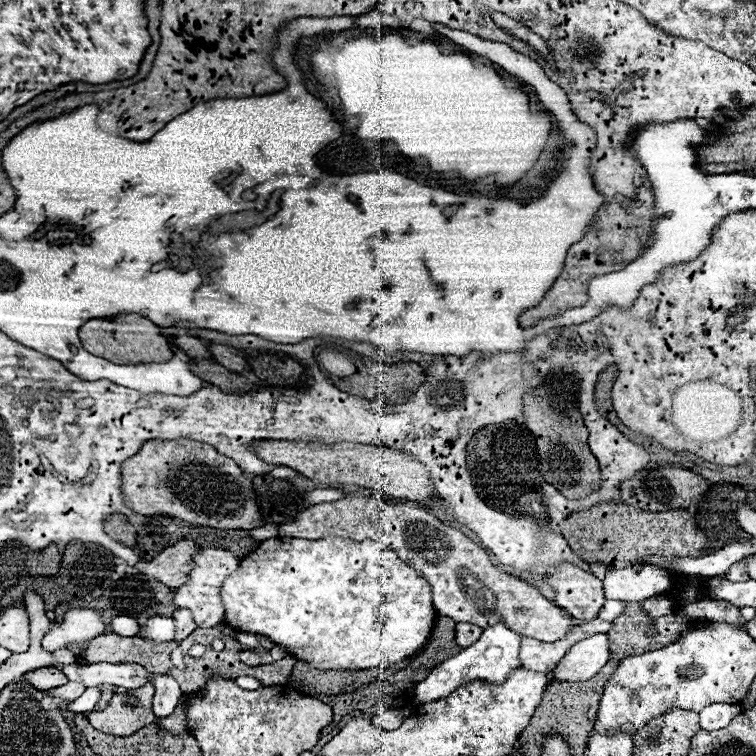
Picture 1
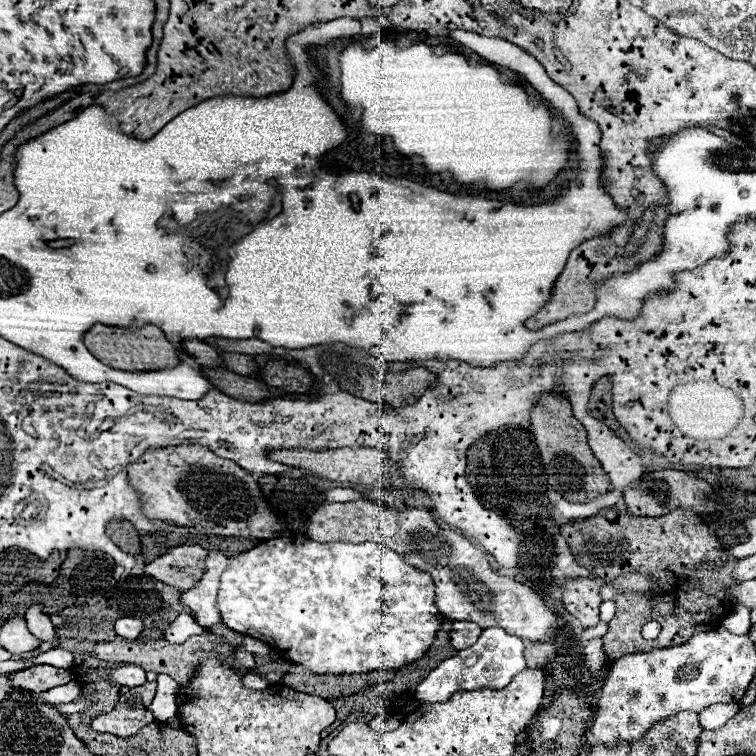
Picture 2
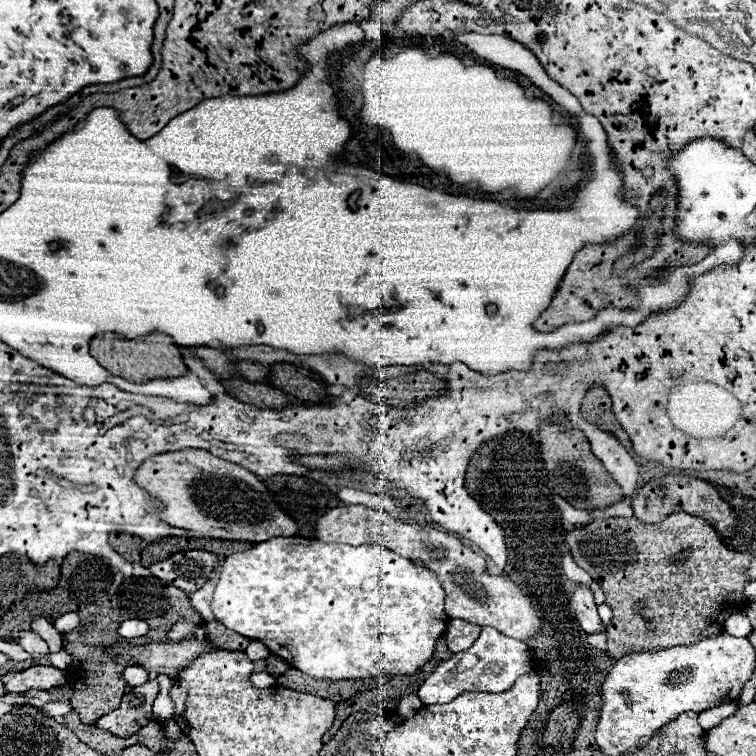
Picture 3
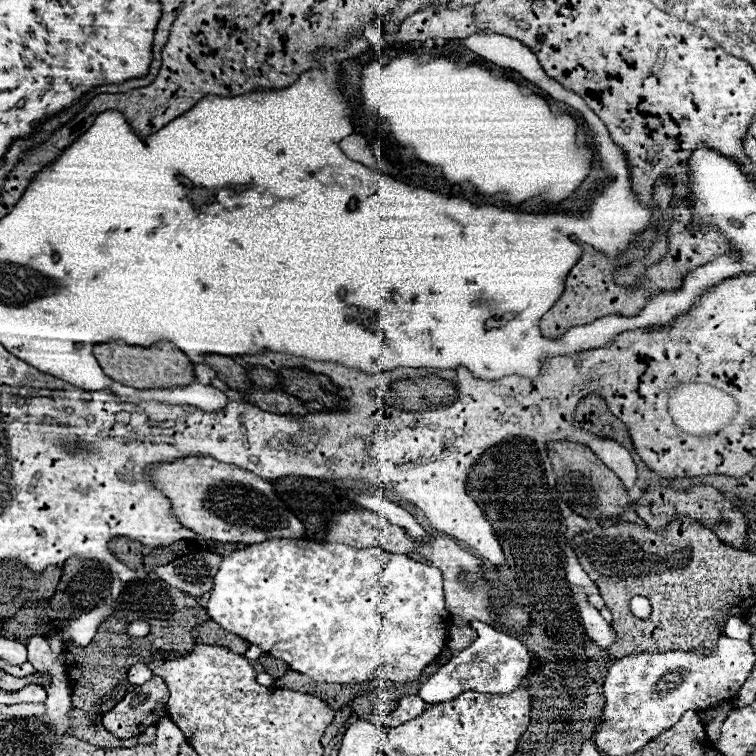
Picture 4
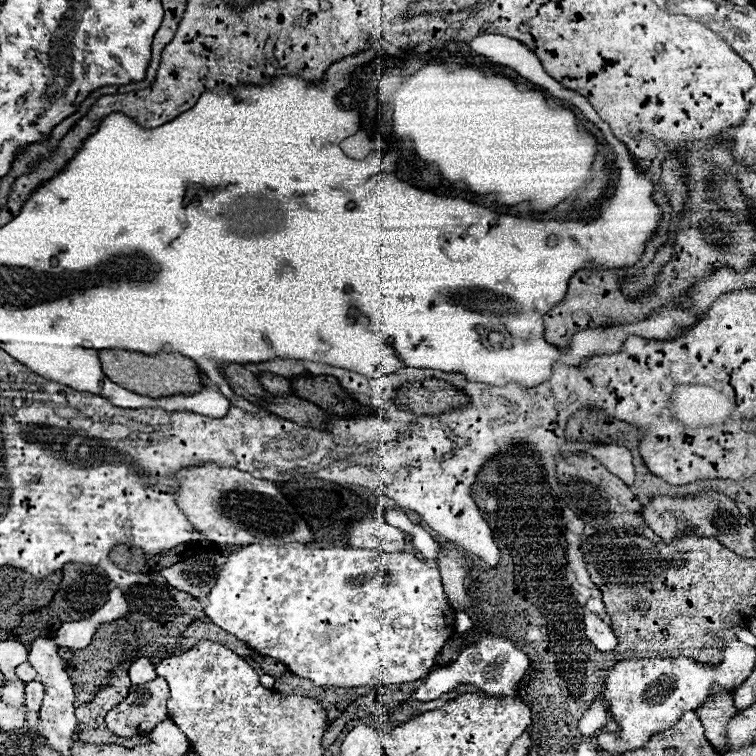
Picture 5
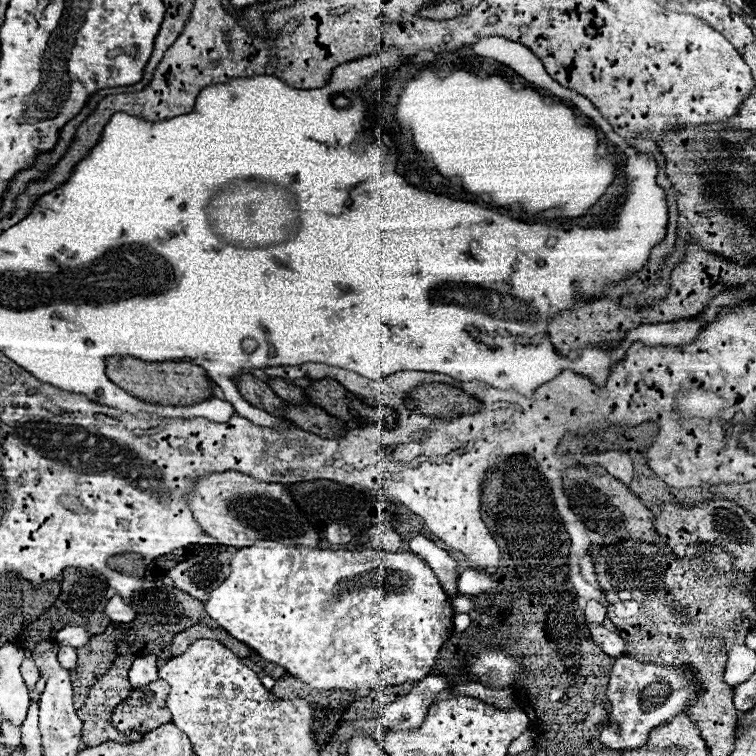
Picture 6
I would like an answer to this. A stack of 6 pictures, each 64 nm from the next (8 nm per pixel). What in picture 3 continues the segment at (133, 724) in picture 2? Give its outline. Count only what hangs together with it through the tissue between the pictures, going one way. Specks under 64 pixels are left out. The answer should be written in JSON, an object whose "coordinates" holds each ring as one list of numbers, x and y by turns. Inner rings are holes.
{"coordinates":[[148,680,142,686,134,686,130,692,124,694,120,706,114,712,102,716,96,726,120,738,134,736,142,726,152,720,152,704,158,698,158,692,158,680]]}

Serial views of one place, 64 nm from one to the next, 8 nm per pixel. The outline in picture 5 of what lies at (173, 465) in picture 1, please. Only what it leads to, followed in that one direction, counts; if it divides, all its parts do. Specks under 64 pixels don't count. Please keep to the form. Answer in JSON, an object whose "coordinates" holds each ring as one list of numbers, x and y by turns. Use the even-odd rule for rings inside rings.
{"coordinates":[[192,466,176,474,180,484,176,492,176,502,180,510,188,516,190,524,208,536,216,544,250,546,260,540,276,542,302,542,312,544,314,534,304,522,304,518,290,506,280,488,274,482,258,480,248,472,236,468,206,470,206,466]]}

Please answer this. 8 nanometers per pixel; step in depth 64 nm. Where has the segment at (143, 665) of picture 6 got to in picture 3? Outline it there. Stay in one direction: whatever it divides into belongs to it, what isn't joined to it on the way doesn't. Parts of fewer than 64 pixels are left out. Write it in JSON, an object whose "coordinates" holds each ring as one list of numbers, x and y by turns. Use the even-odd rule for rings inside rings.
{"coordinates":[[126,666,124,680,128,682,128,686,140,686,140,684,148,682,148,672,142,666]]}

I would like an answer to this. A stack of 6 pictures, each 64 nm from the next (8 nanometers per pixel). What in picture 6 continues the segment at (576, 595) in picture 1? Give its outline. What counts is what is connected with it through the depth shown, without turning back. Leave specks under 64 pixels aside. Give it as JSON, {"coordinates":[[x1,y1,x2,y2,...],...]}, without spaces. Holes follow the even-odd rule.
{"coordinates":[[590,626,590,634,592,634,592,640,612,658,618,658,624,654,624,648,626,648,626,642,616,634,616,632,610,632,606,630,604,626]]}

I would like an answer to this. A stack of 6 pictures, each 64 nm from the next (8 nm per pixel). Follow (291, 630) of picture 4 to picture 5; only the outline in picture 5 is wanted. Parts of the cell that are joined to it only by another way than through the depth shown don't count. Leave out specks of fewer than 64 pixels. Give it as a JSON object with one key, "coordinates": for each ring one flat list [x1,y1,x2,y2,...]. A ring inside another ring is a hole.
{"coordinates":[[276,542,276,545,250,544,228,556,228,562,222,574,218,576,216,586,210,590,206,600,208,604,204,608,204,612,212,618,216,626,234,634,236,638,246,642,252,650,286,664,292,674,312,680,314,686,358,688,358,686,374,686,374,684,404,684,404,682,420,680,430,672,436,654,442,650,446,640,454,634,454,614,456,614,444,596,438,568,418,560,414,554,408,552,390,554,378,548,316,548,306,544,281,544,281,542]]}

